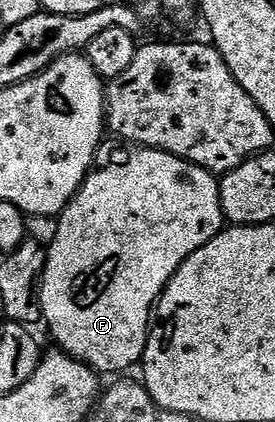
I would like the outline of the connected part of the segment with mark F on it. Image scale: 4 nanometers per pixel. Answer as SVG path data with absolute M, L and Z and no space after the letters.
M107 138L104 139L103 143L100 144L98 150L95 152L95 160L91 164L91 169L87 172L87 176L83 179L82 186L77 190L77 194L72 200L67 204L67 209L61 213L58 217L59 225L57 226L57 238L53 238L53 242L47 248L47 264L43 267L43 279L39 286L39 301L43 307L43 320L47 328L51 331L51 336L56 340L58 347L62 351L67 352L70 356L75 357L75 359L81 361L83 364L88 364L91 368L94 368L96 373L104 374L103 372L119 372L115 374L123 374L126 368L131 368L142 361L143 355L145 354L145 346L147 345L147 338L151 334L151 326L153 323L153 313L159 303L159 298L162 296L163 292L167 288L167 283L173 278L173 274L178 270L184 262L186 262L189 257L194 254L197 250L201 250L201 246L205 246L209 243L216 234L224 231L225 221L223 218L223 211L221 210L221 194L219 193L219 180L217 179L216 173L208 172L207 169L197 166L196 164L190 164L187 160L182 160L177 158L173 154L168 152L162 152L156 148L145 148L141 144L133 144L130 146L124 146L118 139Z

